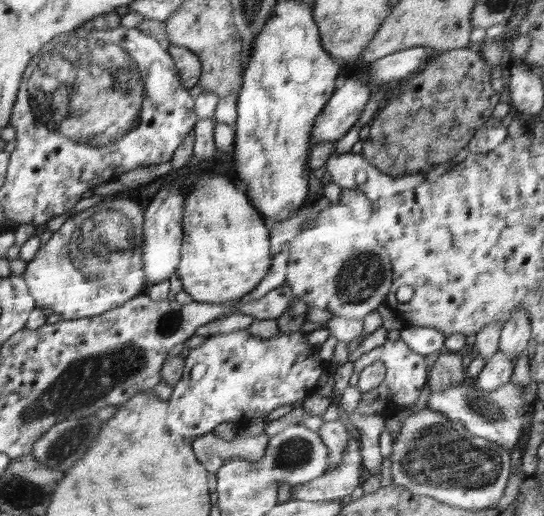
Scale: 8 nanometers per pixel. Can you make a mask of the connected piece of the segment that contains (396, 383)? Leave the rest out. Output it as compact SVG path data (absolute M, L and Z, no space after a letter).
M389 339L379 347L373 348L368 352L363 353L354 364L354 372L361 372L366 366L373 364L374 362L383 362L385 364L386 373L384 380L380 383L379 390L380 396L378 401L369 410L357 410L357 414L363 414L363 416L383 416L387 414L389 410L393 410L394 407L407 407L409 404L417 402L421 389L428 382L427 366L425 366L424 357L417 352L413 352L403 340Z

